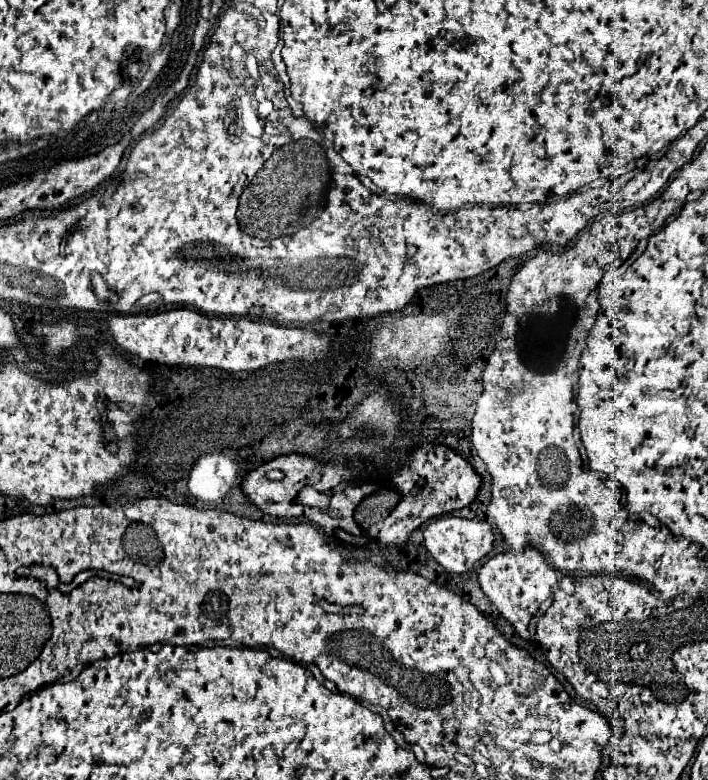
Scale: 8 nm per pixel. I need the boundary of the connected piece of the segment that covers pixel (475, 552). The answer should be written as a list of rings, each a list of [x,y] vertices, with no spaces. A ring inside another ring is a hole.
[[[438,517],[428,523],[424,529],[424,545],[428,553],[450,573],[466,573],[472,569],[482,557],[486,557],[492,549],[494,533],[490,523],[478,519],[462,519],[462,517]]]

